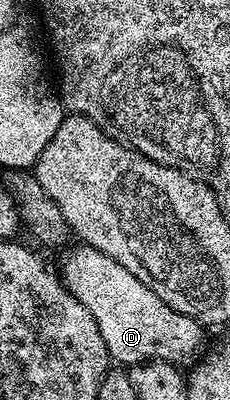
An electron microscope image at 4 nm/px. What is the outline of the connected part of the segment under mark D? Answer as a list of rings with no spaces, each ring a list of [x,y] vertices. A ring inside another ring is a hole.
[[[78,245],[75,251],[69,251],[65,252],[67,255],[62,259],[60,278],[72,297],[76,297],[76,301],[80,301],[80,305],[92,313],[92,321],[96,321],[100,337],[104,337],[115,364],[157,361],[183,365],[199,358],[203,324],[164,305],[164,301],[160,301],[160,297],[156,297],[156,293],[152,293],[144,281],[132,277],[124,265],[112,261],[112,257],[100,253],[100,249]]]

